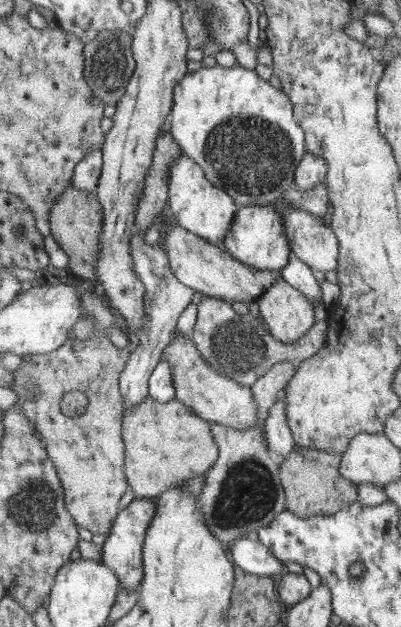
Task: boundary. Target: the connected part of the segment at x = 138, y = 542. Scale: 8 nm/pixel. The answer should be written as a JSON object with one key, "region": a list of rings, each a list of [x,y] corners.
{"region":[[[137,497],[121,510],[114,521],[113,529],[103,545],[103,562],[109,565],[121,579],[121,591],[136,590],[141,587],[145,578],[145,544],[148,538],[150,523],[158,511],[156,498]]]}

